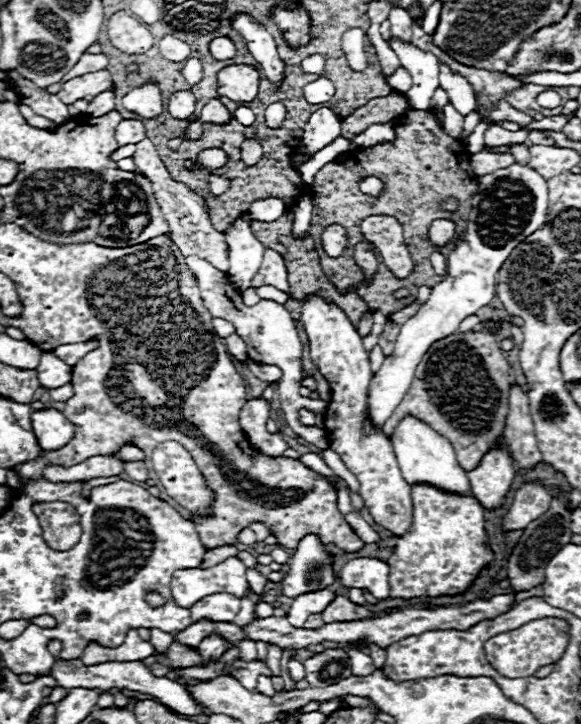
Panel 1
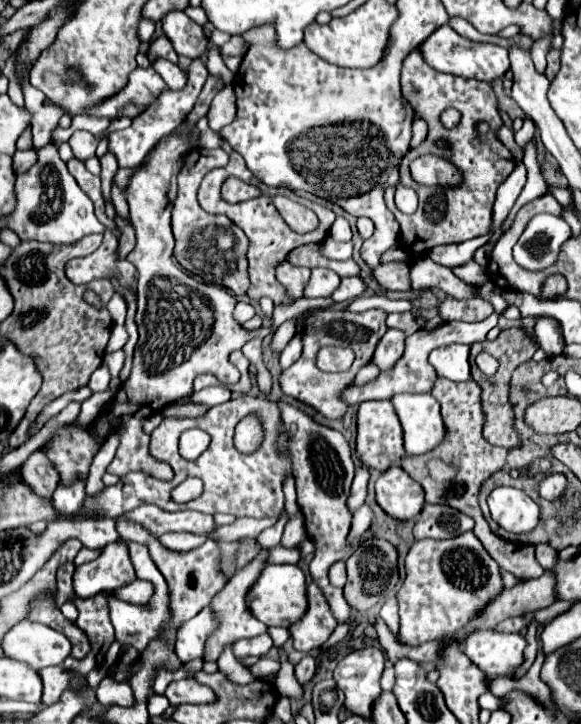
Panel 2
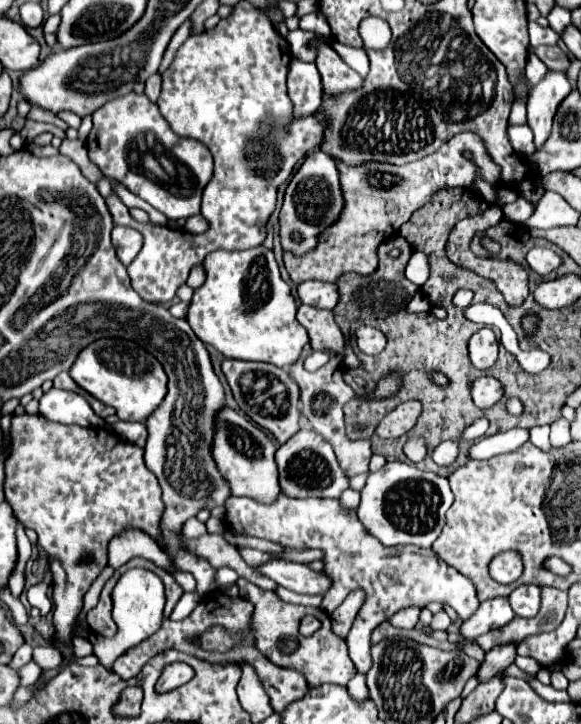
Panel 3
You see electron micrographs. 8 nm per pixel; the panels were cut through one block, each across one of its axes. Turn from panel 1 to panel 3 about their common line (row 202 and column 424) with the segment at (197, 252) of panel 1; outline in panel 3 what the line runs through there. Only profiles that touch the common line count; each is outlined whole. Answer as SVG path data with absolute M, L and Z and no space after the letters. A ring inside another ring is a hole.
M460 132L434 154L406 166L364 164L358 168L350 168L340 160L336 162L346 200L344 210L338 222L326 228L326 232L322 232L320 242L312 252L304 256L284 252L284 266L294 284L302 284L306 280L336 282L342 274L348 272L368 276L378 266L376 250L380 242L396 236L400 226L408 222L418 208L428 204L434 192L442 188L472 186L476 176L482 176L488 184L498 184L498 164L494 164L494 160L486 156L486 146L476 132ZM464 152L470 152L472 160L468 160Z

